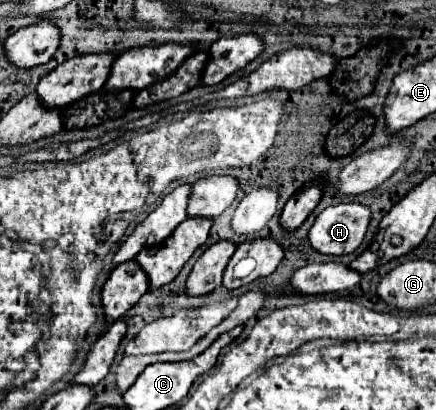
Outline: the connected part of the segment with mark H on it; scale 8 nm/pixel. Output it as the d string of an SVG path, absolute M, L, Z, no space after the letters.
M339 203L323 209L311 231L311 245L327 255L353 253L369 227L371 209L361 203Z

